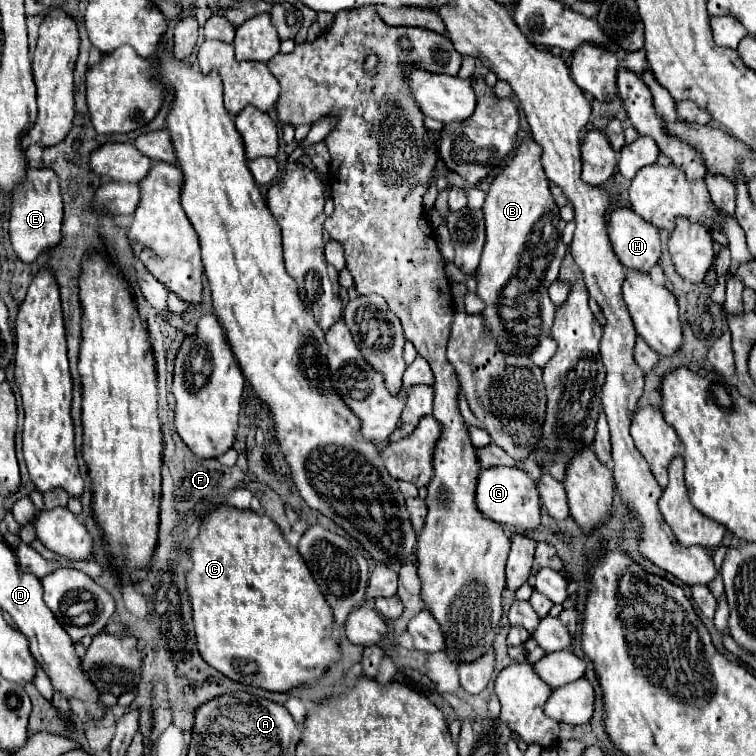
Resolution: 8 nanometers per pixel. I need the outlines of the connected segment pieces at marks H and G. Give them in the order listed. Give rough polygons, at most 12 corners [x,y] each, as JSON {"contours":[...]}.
{"contours":[[[631,208],[609,214],[607,234],[625,268],[647,272],[659,230]],[[519,468],[481,470],[477,510],[535,530],[539,494]]]}

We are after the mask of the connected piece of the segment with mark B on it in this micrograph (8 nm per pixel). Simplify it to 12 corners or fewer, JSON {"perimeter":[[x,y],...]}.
{"perimeter":[[541,148],[487,192],[485,336],[543,368],[567,246]]}

